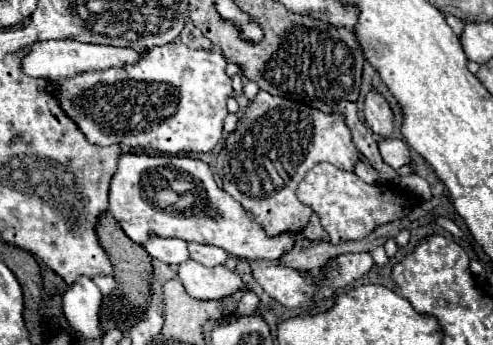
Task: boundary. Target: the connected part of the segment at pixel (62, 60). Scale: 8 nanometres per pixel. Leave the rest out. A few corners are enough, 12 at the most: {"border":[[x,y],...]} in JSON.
{"border":[[37,41],[25,49],[29,77],[73,77],[133,63],[135,49]]}

